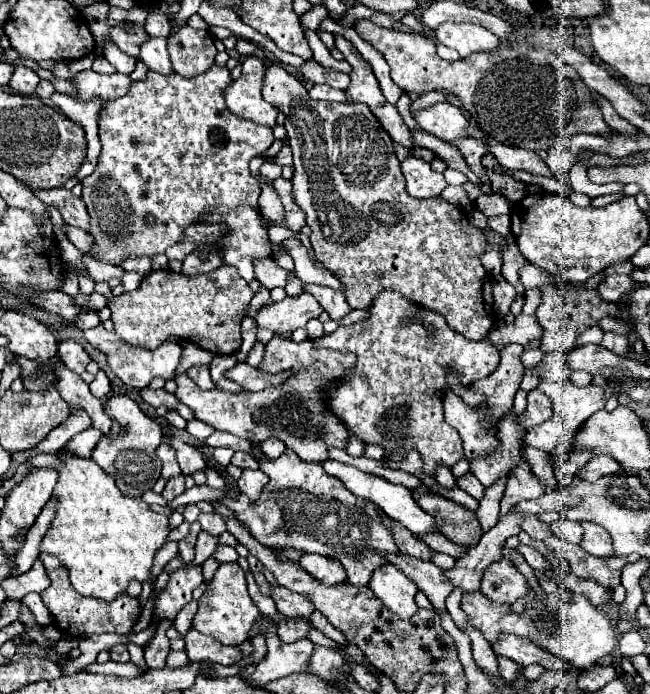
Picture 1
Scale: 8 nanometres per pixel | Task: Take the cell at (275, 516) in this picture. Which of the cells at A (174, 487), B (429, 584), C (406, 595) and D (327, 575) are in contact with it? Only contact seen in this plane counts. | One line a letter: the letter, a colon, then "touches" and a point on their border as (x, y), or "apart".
A: apart
B: touches (391, 553)
C: touches (374, 571)
D: touches (331, 559)

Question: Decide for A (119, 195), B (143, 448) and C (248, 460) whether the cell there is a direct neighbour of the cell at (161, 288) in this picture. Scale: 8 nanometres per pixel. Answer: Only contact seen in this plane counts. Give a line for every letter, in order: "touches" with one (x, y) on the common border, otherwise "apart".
A: touches (236, 270)
B: apart
C: apart

